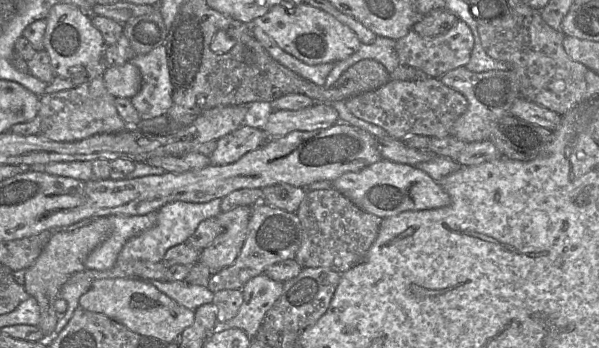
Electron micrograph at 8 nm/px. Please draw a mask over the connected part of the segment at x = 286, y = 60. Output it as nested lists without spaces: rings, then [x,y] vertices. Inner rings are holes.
[[[247,24],[251,26],[251,32],[253,36],[256,38],[258,42],[269,52],[274,60],[279,62],[284,67],[288,68],[289,70],[293,71],[300,77],[318,85],[323,86],[326,82],[326,78],[328,77],[329,73],[334,68],[334,63],[323,63],[318,65],[308,65],[303,63],[302,61],[298,60],[297,58],[293,57],[292,55],[288,54],[287,52],[283,51],[280,47],[278,47],[273,40],[258,26],[253,26],[252,24]]]

